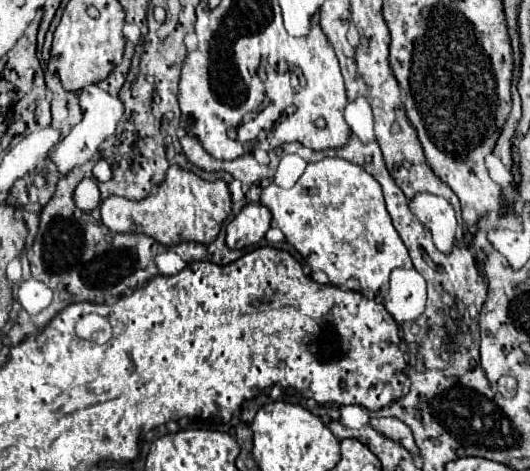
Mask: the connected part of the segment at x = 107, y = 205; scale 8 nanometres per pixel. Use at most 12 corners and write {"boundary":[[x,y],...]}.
{"boundary":[[171,165],[157,193],[109,197],[101,221],[163,247],[213,243],[231,213],[225,181]]}

